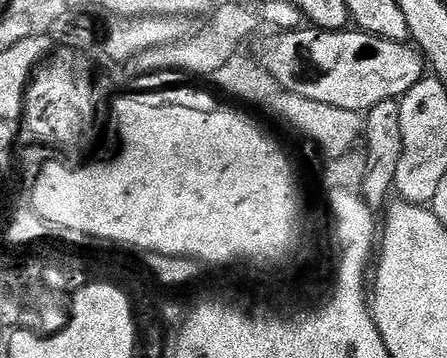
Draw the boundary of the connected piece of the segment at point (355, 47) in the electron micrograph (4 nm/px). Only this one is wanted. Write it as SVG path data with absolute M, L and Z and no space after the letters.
M299 27L266 43L260 65L279 88L338 109L366 113L380 102L399 100L426 71L423 55L411 44L386 40L359 29L323 31Z

